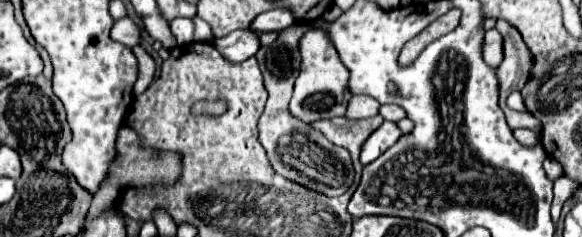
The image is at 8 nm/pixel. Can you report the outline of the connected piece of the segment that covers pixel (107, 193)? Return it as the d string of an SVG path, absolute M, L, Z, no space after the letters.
M122 124L122 128L118 130L118 138L116 138L116 156L110 162L104 182L92 196L92 206L90 206L88 218L100 214L108 206L116 208L116 200L120 198L122 186L126 182L130 182L130 186L136 186L136 184L140 186L140 182L142 184L172 184L178 176L180 176L180 156L176 156L174 152L152 154L152 152L148 152L148 148L136 146L136 136L132 136L132 130L126 124Z

